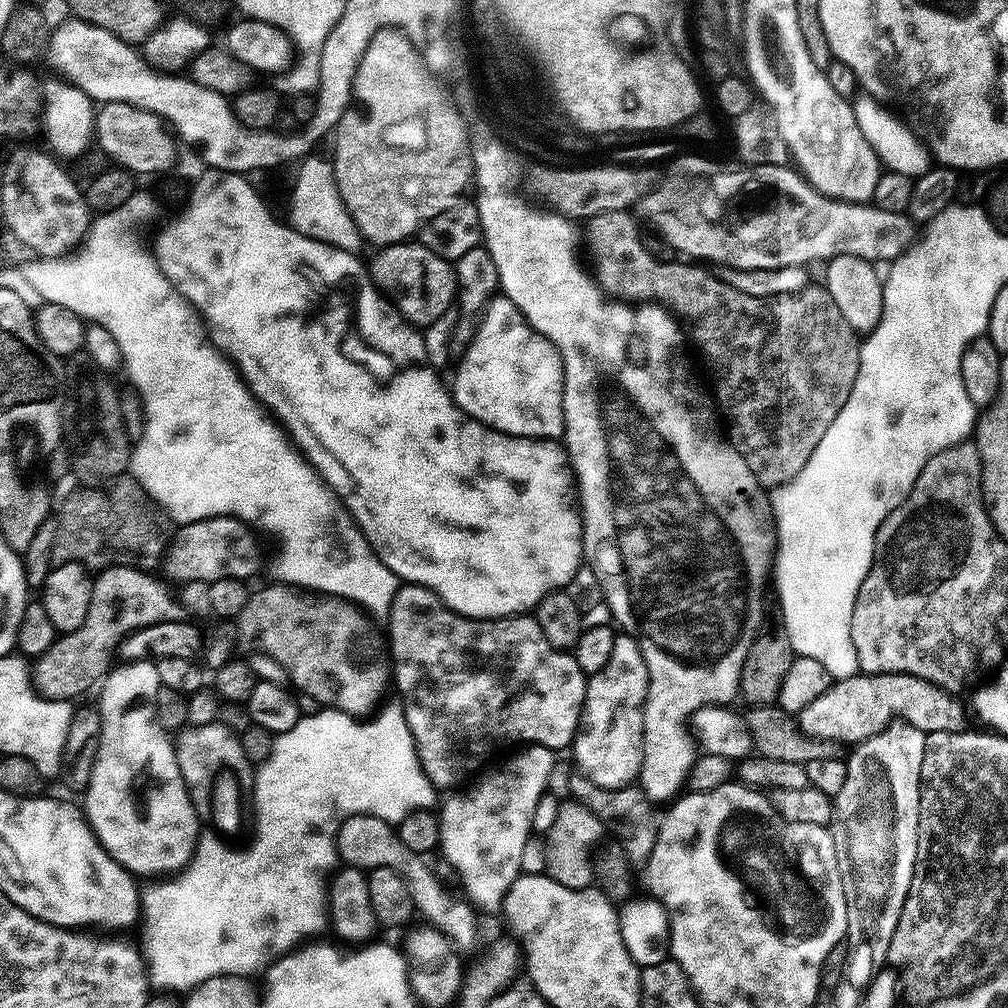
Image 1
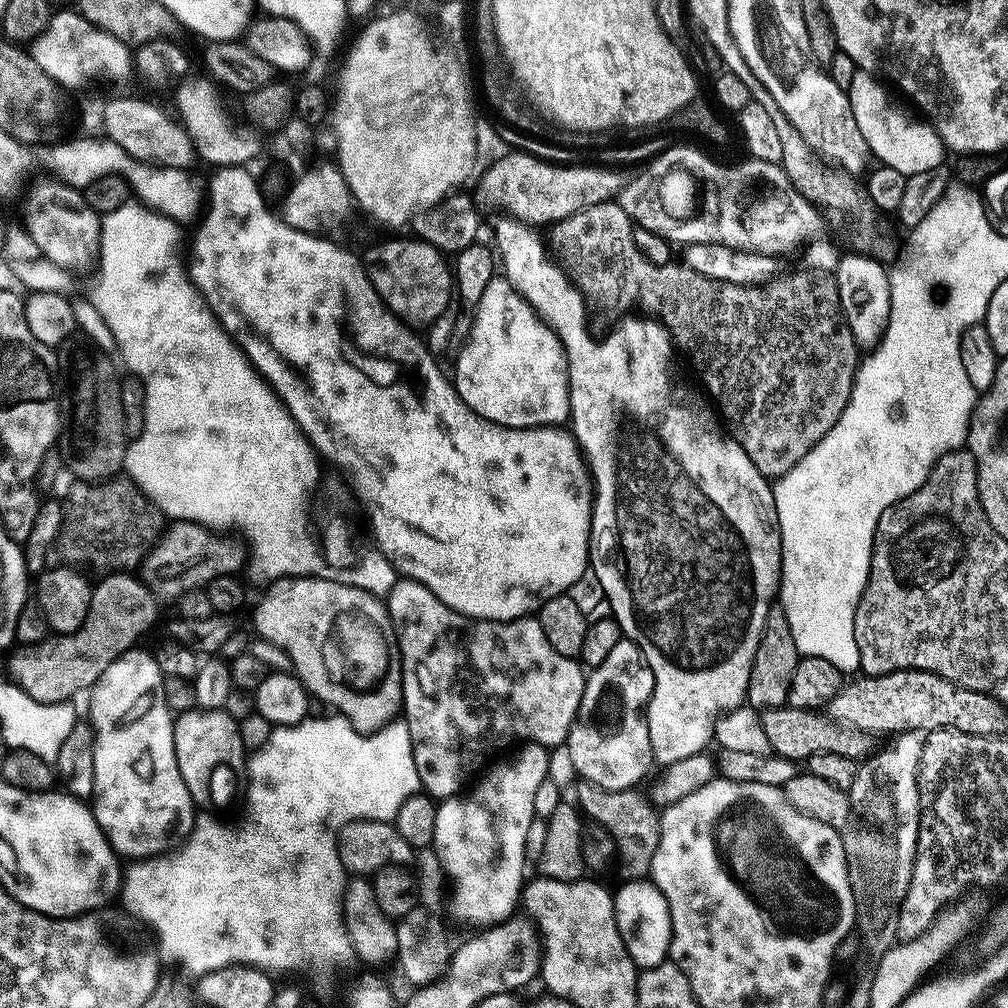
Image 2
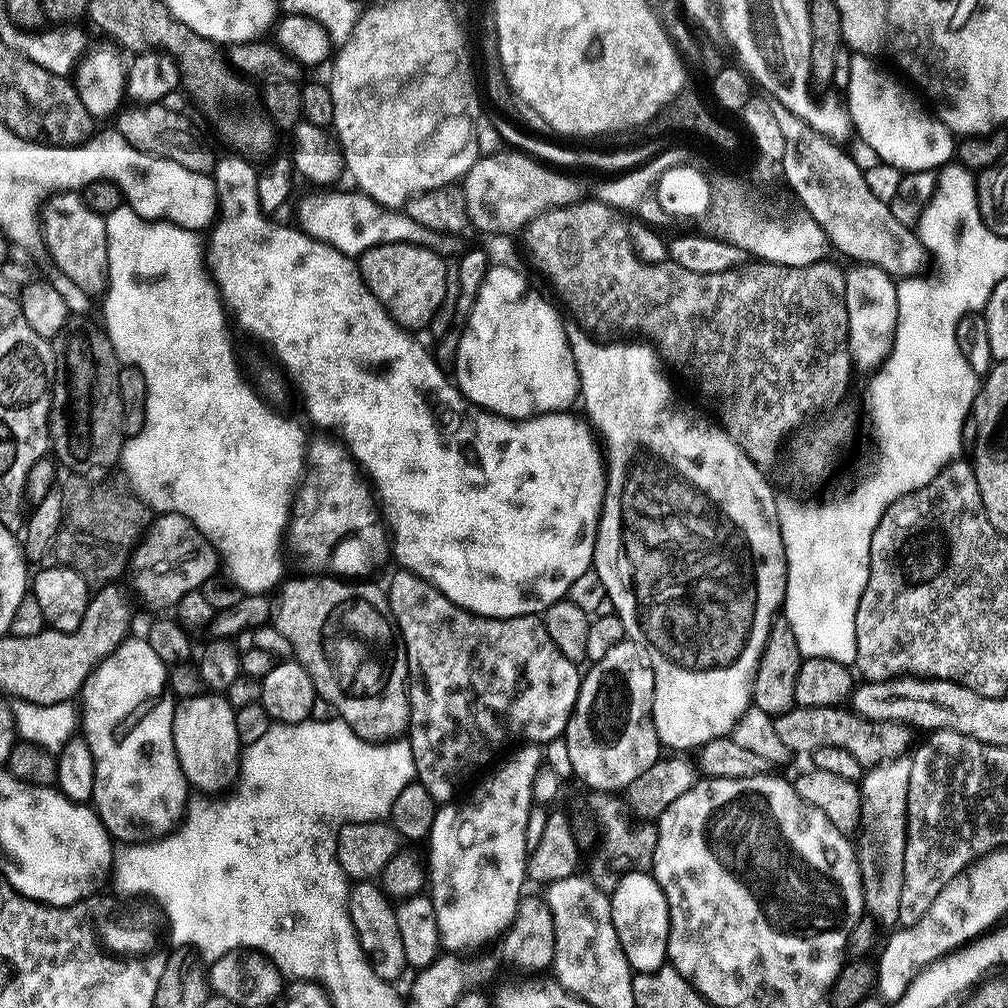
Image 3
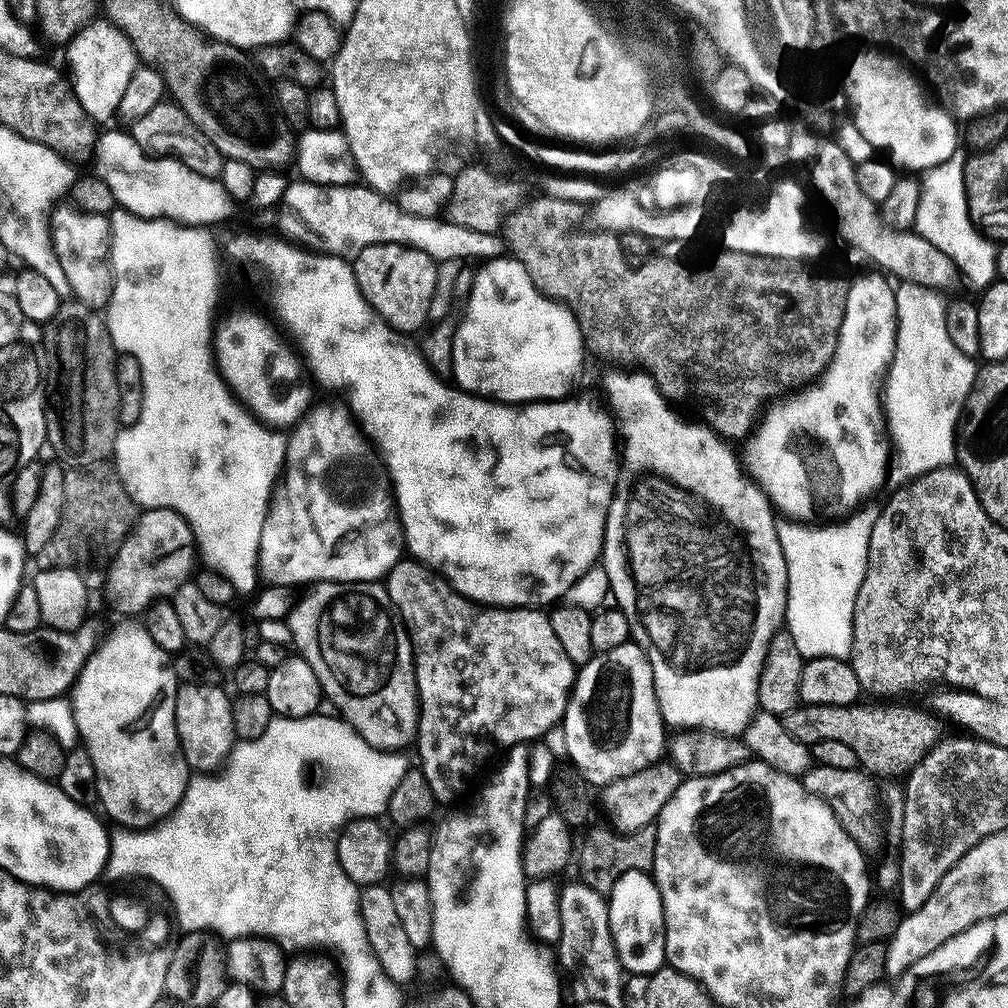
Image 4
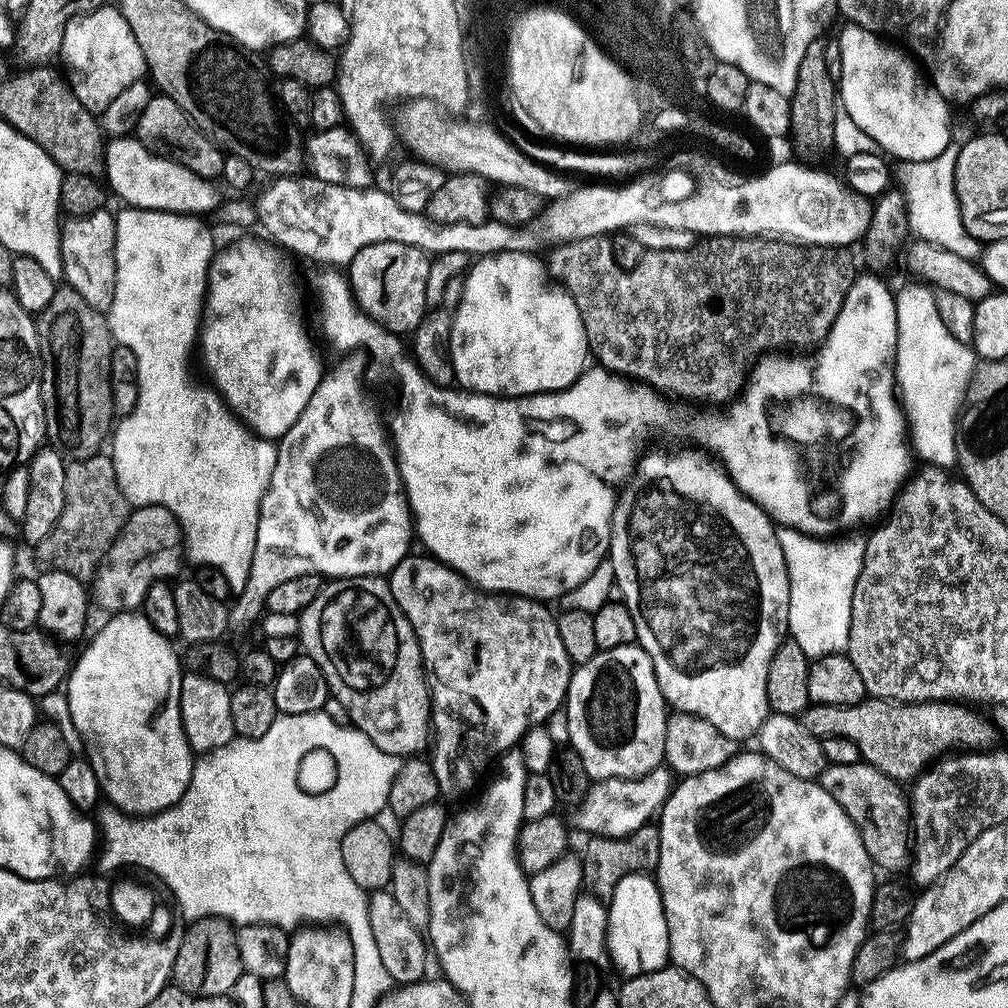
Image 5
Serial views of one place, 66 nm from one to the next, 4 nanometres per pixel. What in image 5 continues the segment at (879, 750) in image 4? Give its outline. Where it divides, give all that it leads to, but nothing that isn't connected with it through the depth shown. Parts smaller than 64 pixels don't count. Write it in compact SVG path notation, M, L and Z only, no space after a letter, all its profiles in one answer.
M865 698L858 710L860 744L857 748L860 759L882 770L882 774L892 780L912 782L924 775L934 757L937 759L953 750L967 750L972 754L989 751L995 745L992 743L998 737L998 729L989 717L987 720L975 710L975 707L960 702L902 704L895 700Z

